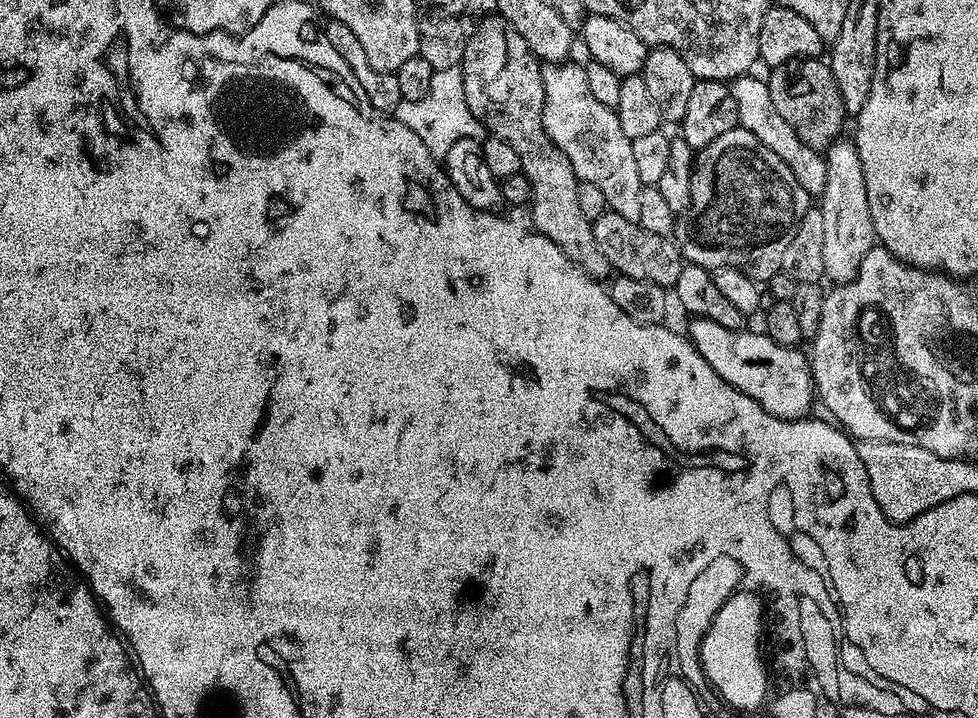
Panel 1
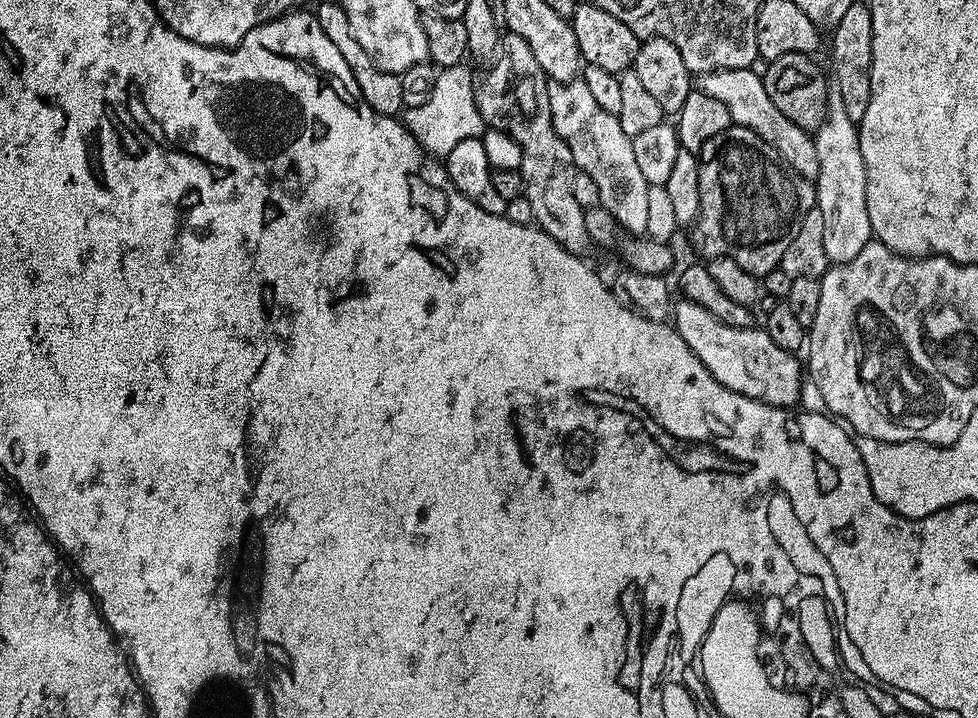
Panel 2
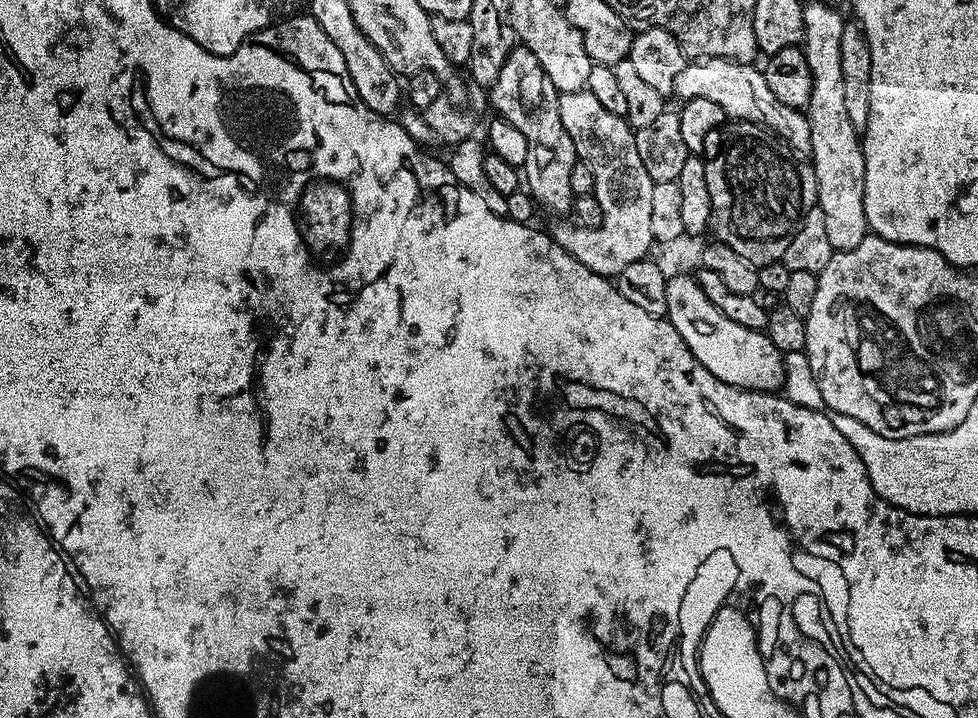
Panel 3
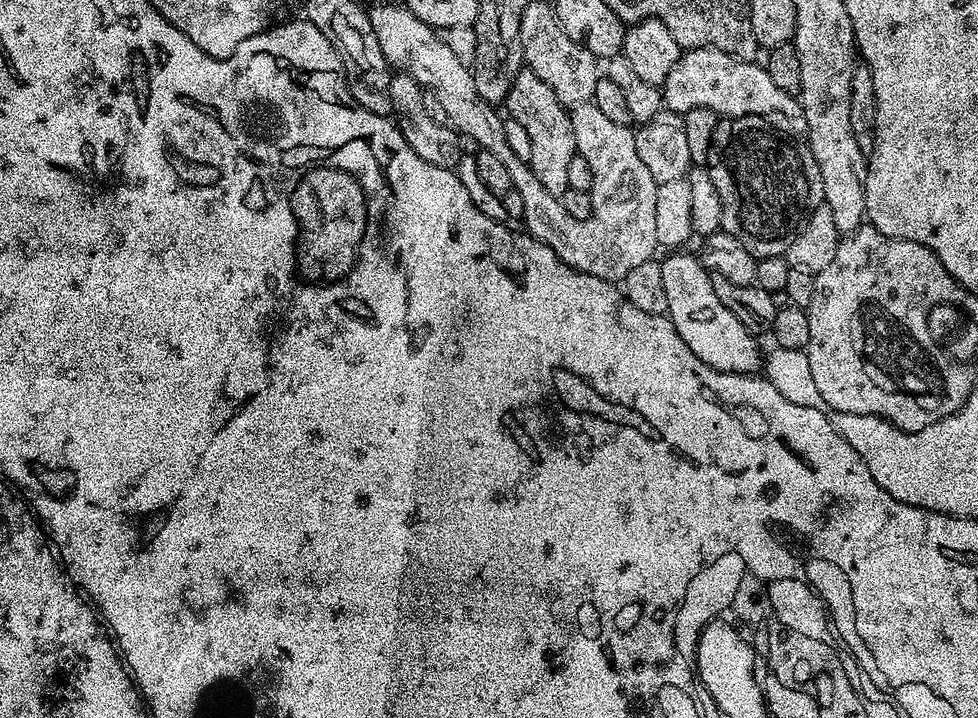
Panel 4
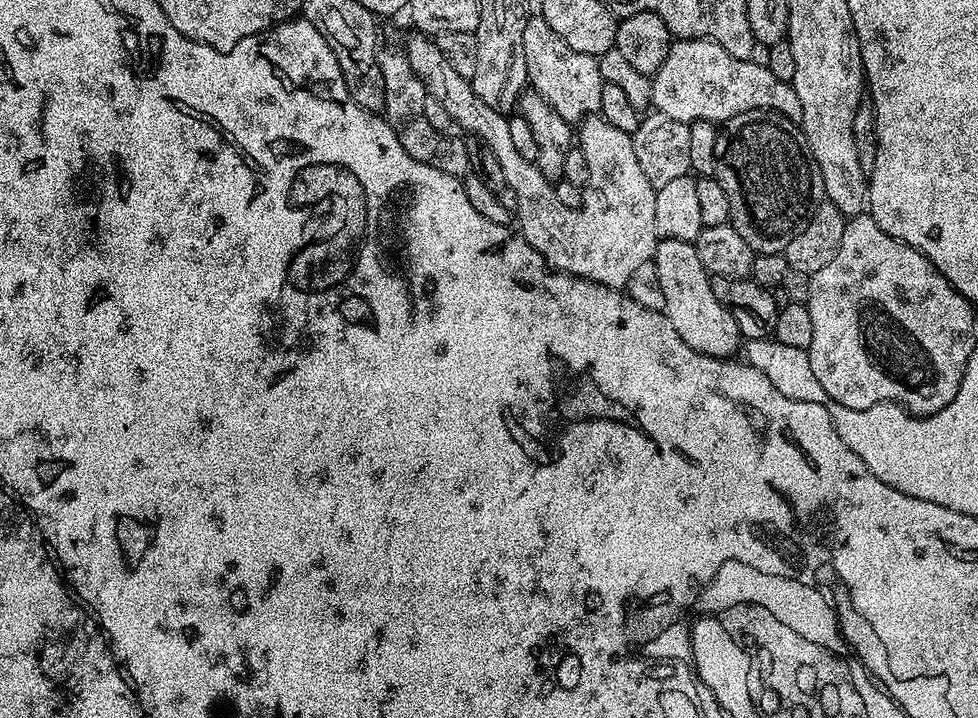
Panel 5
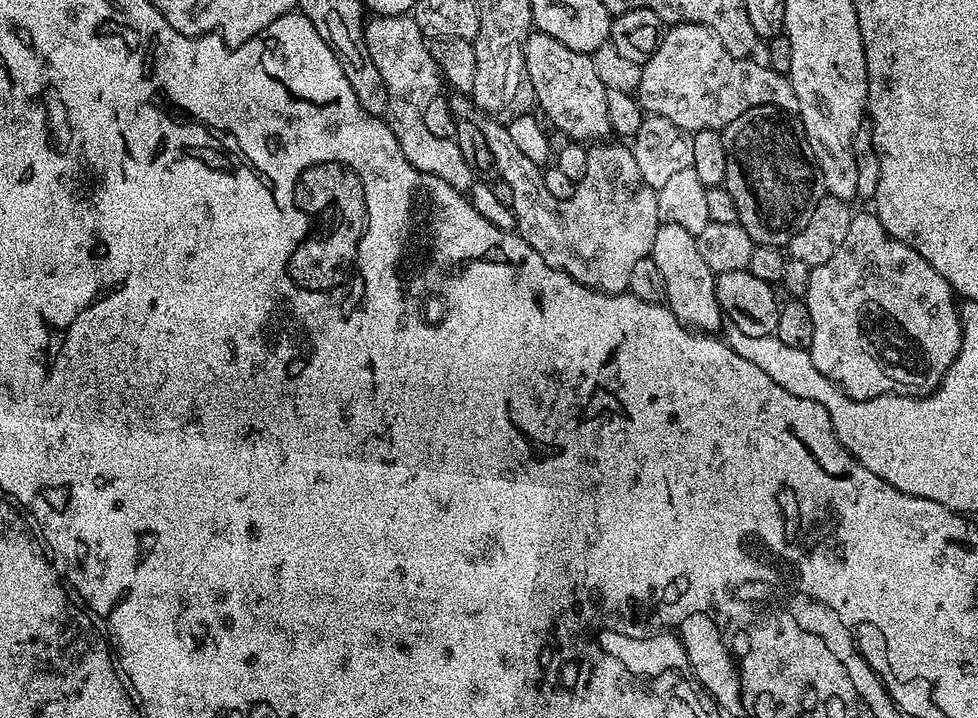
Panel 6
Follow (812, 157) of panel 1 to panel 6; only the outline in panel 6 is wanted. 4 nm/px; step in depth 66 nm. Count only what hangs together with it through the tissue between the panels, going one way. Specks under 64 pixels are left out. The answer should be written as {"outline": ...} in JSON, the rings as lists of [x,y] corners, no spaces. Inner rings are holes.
{"outline":[[[674,24],[661,35],[660,44],[654,50],[654,54],[650,59],[644,61],[640,69],[640,81],[636,87],[635,95],[638,97],[645,113],[661,116],[662,118],[670,118],[670,122],[674,122],[674,126],[682,126],[690,133],[697,132],[698,130],[723,130],[727,124],[734,122],[734,118],[738,118],[738,114],[742,114],[751,108],[766,106],[767,104],[775,108],[781,108],[782,111],[789,114],[798,113],[798,98],[794,98],[794,86],[789,82],[785,73],[775,72],[773,68],[768,67],[767,63],[760,61],[759,64],[756,58],[745,58],[730,54],[726,50],[726,46],[722,46],[719,36],[701,24]]]}

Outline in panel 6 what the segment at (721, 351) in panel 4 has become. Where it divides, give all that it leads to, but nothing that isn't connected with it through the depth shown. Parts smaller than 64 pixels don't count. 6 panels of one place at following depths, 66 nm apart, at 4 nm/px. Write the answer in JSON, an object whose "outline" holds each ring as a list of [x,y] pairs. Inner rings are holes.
{"outline":[[[660,224],[654,244],[650,253],[652,261],[658,265],[658,270],[662,270],[662,279],[666,281],[666,303],[668,309],[676,315],[685,326],[705,334],[716,334],[722,328],[722,313],[718,306],[718,298],[714,294],[715,275],[706,266],[706,261],[702,259],[702,254],[698,251],[696,238],[690,234],[690,230],[682,230],[682,226],[673,224]]]}

